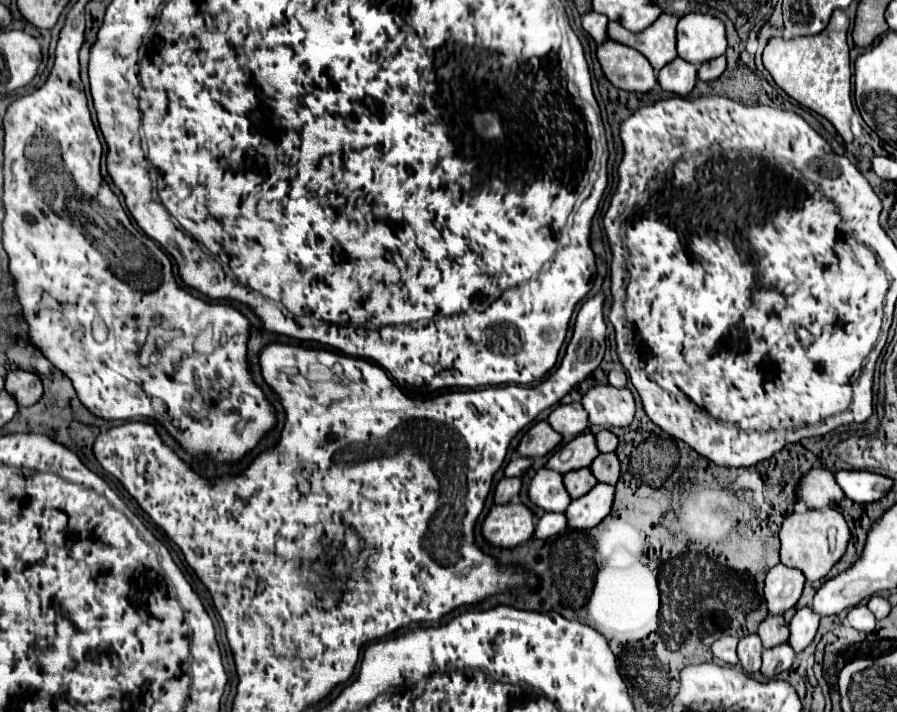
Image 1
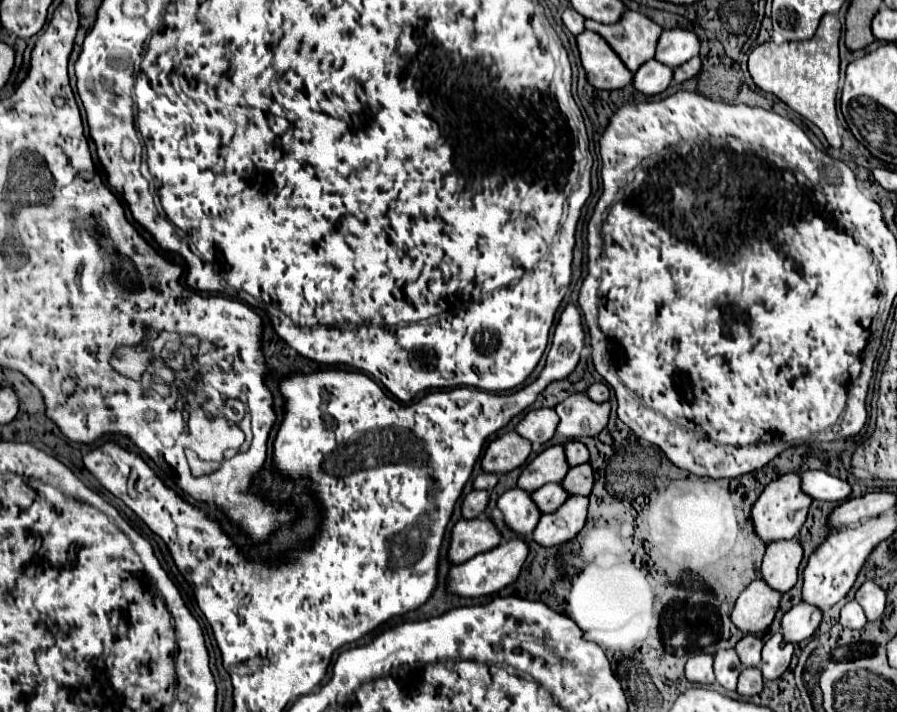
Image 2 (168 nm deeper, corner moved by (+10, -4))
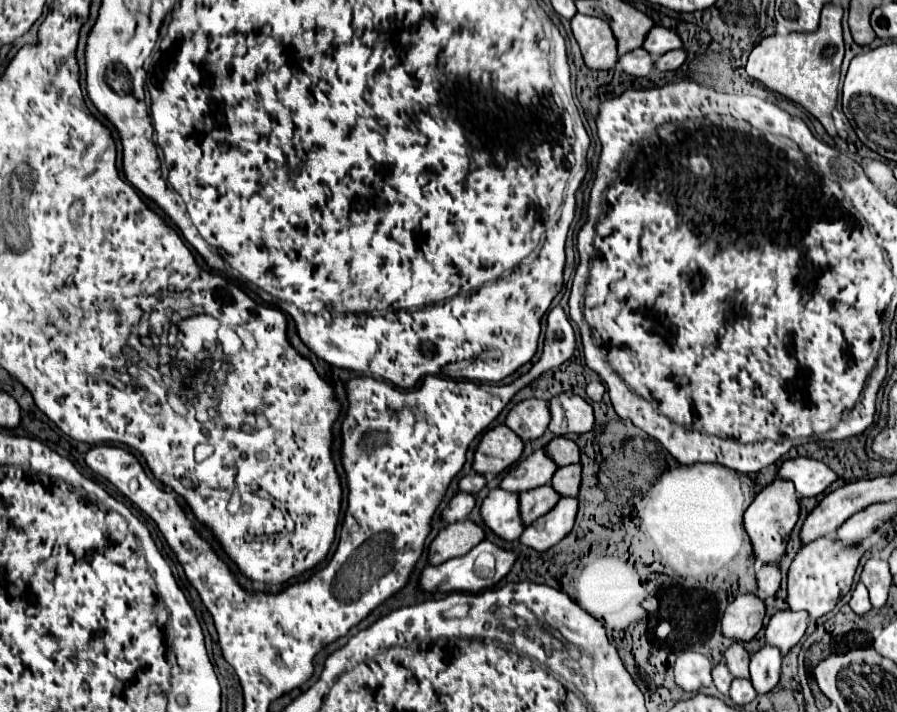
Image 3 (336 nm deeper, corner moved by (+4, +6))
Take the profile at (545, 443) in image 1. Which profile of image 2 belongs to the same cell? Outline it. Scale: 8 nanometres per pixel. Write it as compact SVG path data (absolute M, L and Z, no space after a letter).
M515 431L503 433L493 439L481 459L481 469L485 473L509 473L525 463L531 453L531 443L519 437Z

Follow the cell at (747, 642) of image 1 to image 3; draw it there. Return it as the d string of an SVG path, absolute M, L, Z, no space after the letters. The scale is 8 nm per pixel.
M723 659L713 667L713 683L715 683L715 687L719 689L719 693L723 693L723 695L727 695L729 693L729 687L731 687L731 675L729 675L729 671L727 671L727 665L723 663Z

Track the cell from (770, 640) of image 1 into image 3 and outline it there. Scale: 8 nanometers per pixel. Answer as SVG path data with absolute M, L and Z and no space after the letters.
M733 643L727 651L725 651L725 661L727 661L727 667L731 671L733 677L749 677L749 651L743 647L743 643Z

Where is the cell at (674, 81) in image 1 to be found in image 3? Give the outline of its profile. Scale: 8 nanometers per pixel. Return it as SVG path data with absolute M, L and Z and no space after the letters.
M635 49L619 57L619 67L633 77L647 77L655 69L655 59L643 49Z

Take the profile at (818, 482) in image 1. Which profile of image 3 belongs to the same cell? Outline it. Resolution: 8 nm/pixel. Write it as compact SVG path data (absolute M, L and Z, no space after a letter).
M775 479L773 483L769 483L755 499L753 503L747 507L745 511L745 531L751 537L753 543L753 551L755 557L761 563L775 563L781 559L781 555L785 553L785 545L789 541L789 535L799 519L799 497L797 491L793 487L793 483L789 479Z

